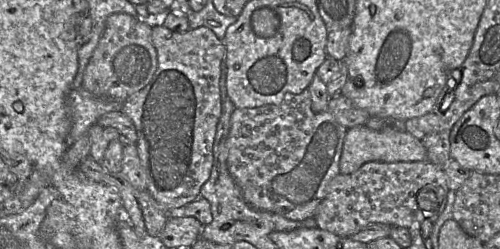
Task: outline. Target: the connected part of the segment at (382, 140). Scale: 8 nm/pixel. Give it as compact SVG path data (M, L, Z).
M393 124L387 125L381 130L372 130L366 125L348 129L339 162L340 174L351 174L363 164L372 161L386 163L427 161L427 152L417 138L407 131L396 129Z

